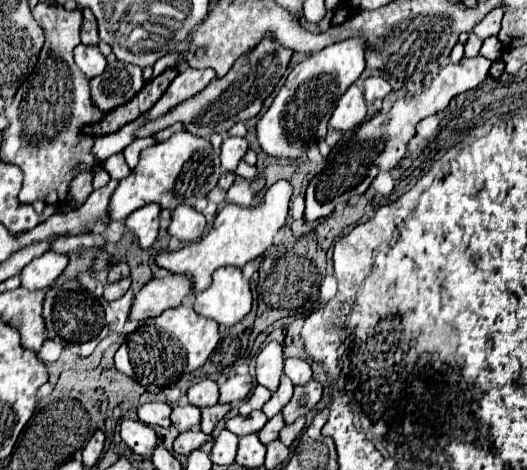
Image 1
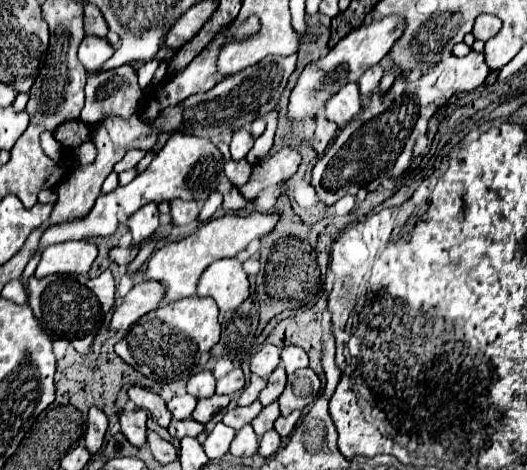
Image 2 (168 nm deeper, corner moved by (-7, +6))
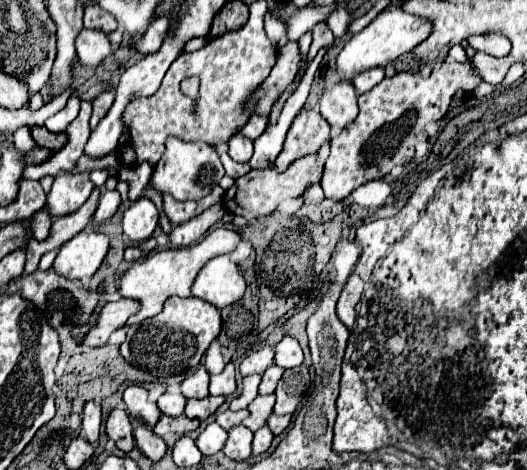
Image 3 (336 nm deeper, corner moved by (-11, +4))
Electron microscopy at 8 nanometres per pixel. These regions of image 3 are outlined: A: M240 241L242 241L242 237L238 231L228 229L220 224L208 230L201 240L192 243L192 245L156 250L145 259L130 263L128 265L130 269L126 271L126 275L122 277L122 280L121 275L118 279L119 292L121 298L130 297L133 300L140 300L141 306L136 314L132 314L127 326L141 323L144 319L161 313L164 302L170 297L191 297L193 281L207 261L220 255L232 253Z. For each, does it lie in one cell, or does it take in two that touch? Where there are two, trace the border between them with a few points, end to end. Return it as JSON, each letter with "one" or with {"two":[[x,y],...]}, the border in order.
{"A":"one"}

